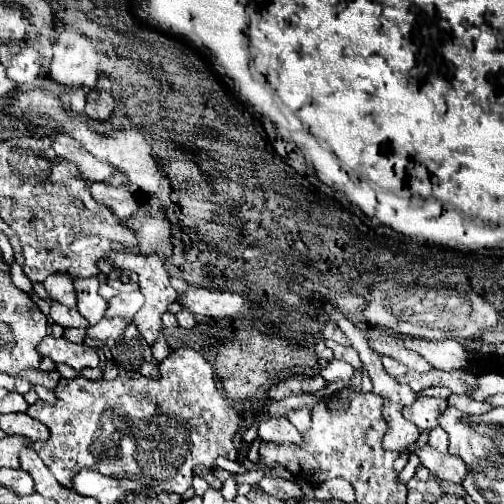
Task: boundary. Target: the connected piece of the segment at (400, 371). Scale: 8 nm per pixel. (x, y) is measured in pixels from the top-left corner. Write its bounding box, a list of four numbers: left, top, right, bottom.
[383,358,407,378]

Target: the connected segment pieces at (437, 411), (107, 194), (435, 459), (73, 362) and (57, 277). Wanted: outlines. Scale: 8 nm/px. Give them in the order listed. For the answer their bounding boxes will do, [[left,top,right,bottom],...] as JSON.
[[402,398,447,431],[89,182,141,218],[417,444,467,484],[37,336,99,370],[43,272,77,308]]

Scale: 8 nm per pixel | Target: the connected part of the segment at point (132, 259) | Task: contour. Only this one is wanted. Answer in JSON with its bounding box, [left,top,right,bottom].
[115,252,177,346]

